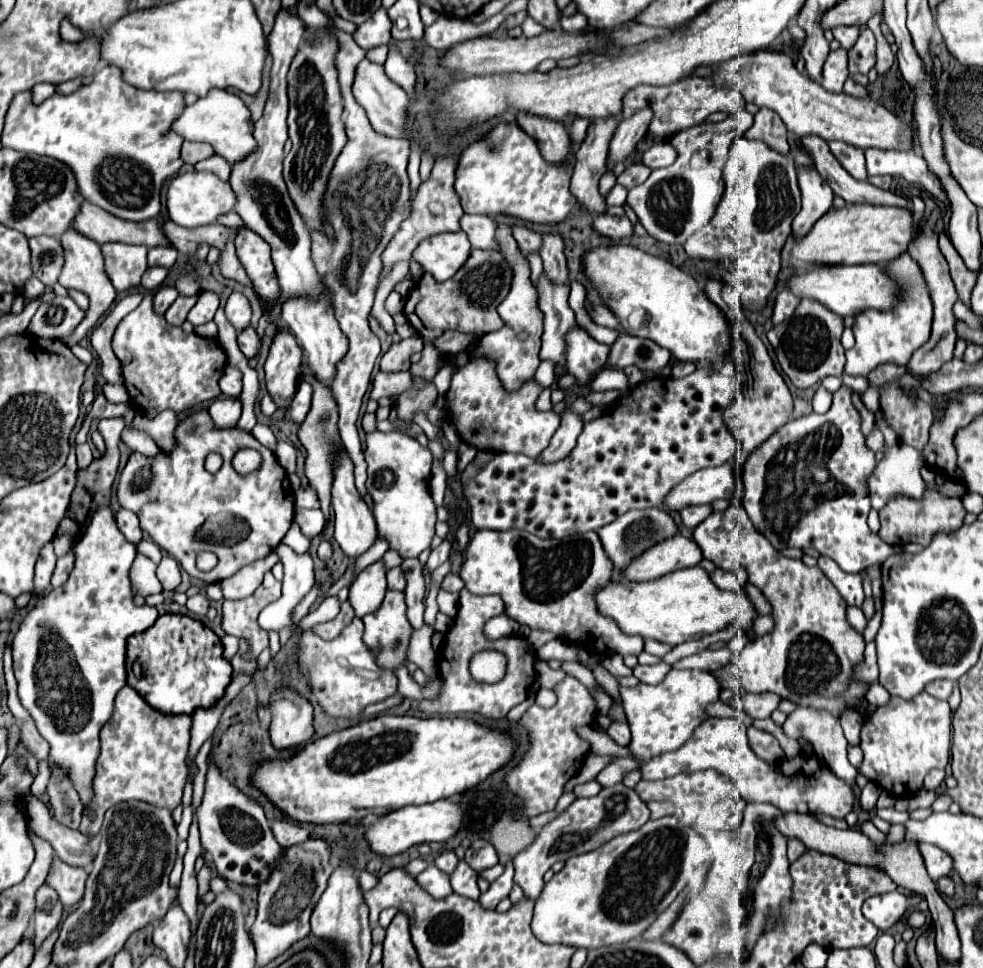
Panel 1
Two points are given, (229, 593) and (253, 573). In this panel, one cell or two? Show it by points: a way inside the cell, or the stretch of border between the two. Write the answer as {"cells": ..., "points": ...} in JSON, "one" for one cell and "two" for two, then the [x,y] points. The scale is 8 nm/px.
{"cells":"one","points":[[239,581]]}

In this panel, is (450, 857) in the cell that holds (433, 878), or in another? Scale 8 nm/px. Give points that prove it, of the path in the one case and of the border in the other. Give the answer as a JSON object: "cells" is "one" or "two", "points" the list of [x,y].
{"cells":"two","points":[[431,862],[434,863],[434,866],[437,866],[440,870],[442,870],[442,872],[445,872],[447,875],[450,875]]}

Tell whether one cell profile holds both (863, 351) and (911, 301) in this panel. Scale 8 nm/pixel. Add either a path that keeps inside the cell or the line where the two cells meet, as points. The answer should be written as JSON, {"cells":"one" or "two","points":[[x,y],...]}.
{"cells":"one","points":[[868,336],[891,328]]}

